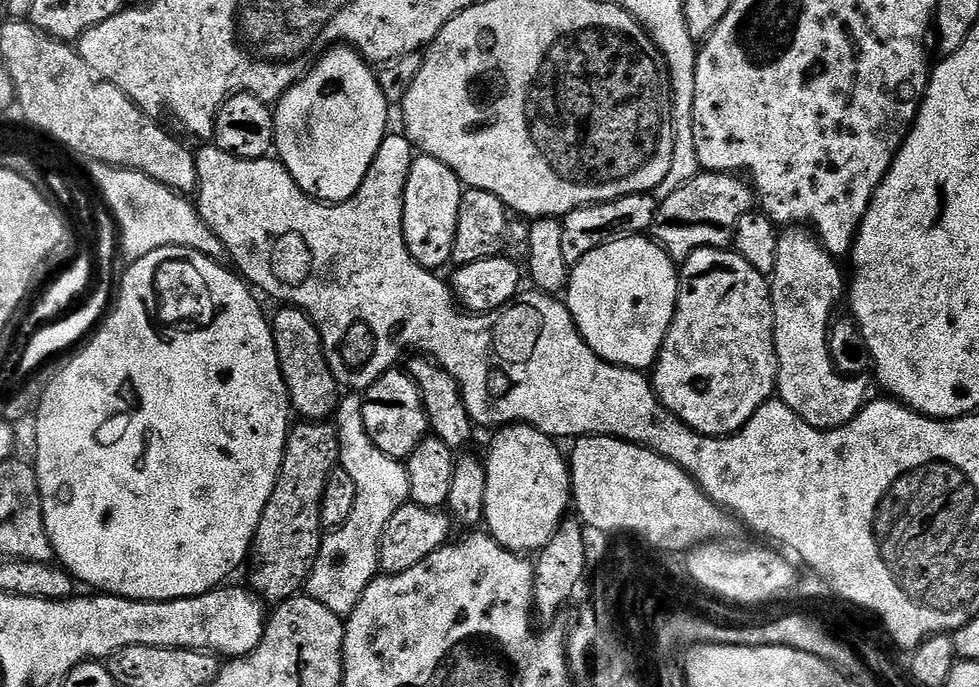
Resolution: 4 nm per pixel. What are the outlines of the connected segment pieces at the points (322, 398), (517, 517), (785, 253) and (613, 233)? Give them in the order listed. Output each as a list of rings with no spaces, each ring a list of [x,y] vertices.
[[[291,306],[277,307],[276,317],[271,317],[272,337],[278,350],[278,362],[282,366],[284,381],[288,387],[288,399],[295,415],[308,422],[324,422],[335,417],[342,399],[342,388],[336,375],[330,370],[322,346],[322,338],[314,322],[301,310]]]
[[[509,424],[497,431],[492,440],[492,449],[486,455],[486,510],[484,524],[487,535],[494,537],[502,547],[511,552],[536,554],[547,546],[550,538],[560,528],[560,523],[569,515],[572,498],[572,474],[569,461],[560,453],[553,437],[528,424]]]
[[[788,226],[778,235],[778,262],[774,262],[770,277],[779,399],[790,406],[798,418],[825,430],[850,423],[870,396],[869,388],[844,388],[844,384],[832,376],[832,368],[828,368],[824,327],[833,326],[832,311],[846,296],[846,276],[836,264],[839,264],[837,257],[829,254],[807,227]]]
[[[639,192],[601,204],[587,204],[562,218],[562,255],[568,265],[578,263],[590,250],[618,240],[622,236],[643,236],[656,220],[658,201],[655,195]]]

